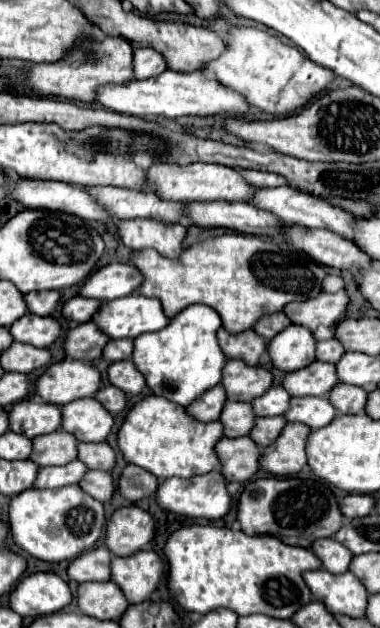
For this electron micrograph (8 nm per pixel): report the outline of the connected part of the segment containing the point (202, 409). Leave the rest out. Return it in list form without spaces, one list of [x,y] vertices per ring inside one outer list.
[[[218,385],[206,391],[200,399],[196,399],[186,411],[198,421],[218,421],[224,403],[226,403],[226,391],[222,385]]]

